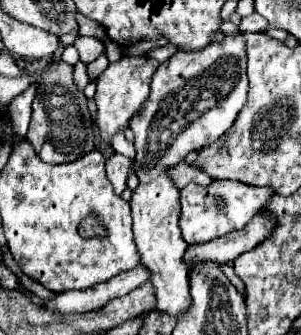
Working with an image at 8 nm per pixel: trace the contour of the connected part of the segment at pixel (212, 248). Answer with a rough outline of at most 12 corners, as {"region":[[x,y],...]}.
{"region":[[256,214],[242,230],[188,246],[184,264],[234,262],[272,232],[270,216]]}

